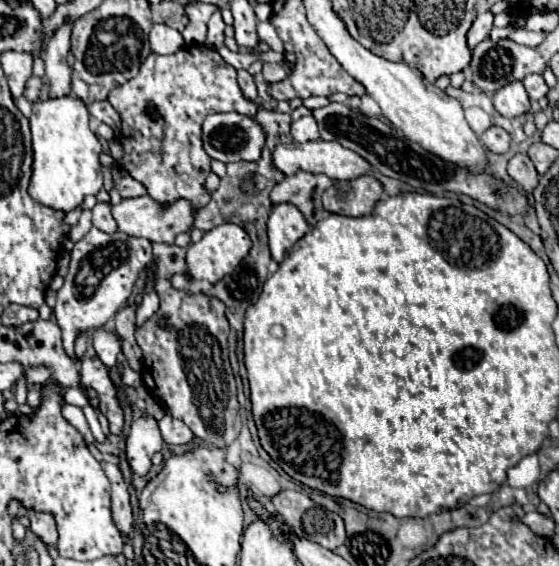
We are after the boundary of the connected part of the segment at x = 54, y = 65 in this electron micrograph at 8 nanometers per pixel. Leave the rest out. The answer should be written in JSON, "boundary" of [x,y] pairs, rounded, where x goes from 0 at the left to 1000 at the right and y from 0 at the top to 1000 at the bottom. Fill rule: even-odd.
{"boundary":[[[114,39],[104,46],[79,88],[79,113],[82,113],[82,141],[89,148],[89,170],[111,170],[125,163],[125,120],[118,113],[118,99],[125,92],[125,67],[129,67],[129,39]]]}

